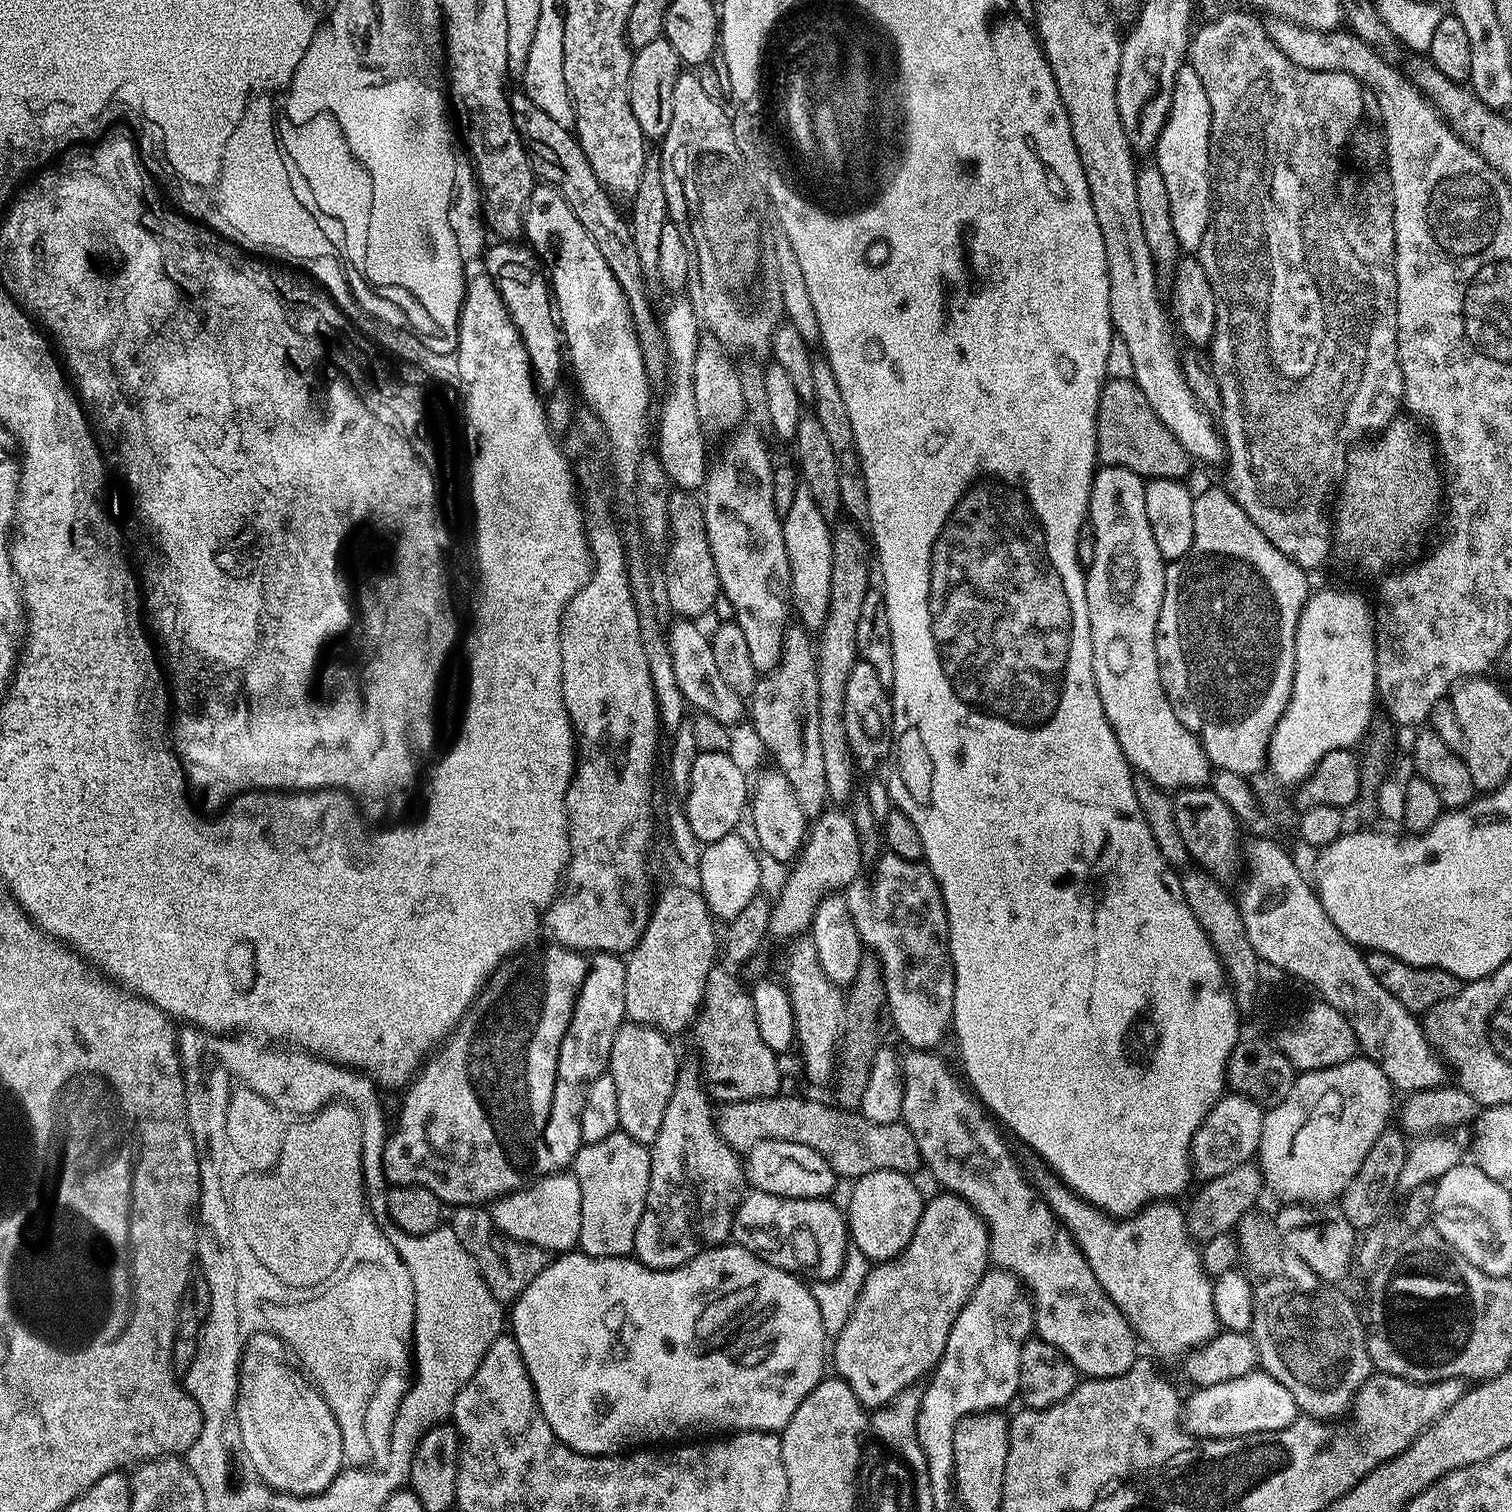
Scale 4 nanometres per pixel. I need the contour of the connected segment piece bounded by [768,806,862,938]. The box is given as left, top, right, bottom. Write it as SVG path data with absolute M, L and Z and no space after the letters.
M840 806L825 807L824 813L815 817L810 831L807 833L804 846L800 851L798 859L791 865L792 873L780 892L780 897L775 897L772 906L772 917L770 918L769 933L774 937L788 936L787 938L800 938L811 929L814 910L818 910L818 902L822 902L824 896L830 896L847 889L849 884L857 883L856 876L862 868L859 852L859 836L855 830L852 817Z

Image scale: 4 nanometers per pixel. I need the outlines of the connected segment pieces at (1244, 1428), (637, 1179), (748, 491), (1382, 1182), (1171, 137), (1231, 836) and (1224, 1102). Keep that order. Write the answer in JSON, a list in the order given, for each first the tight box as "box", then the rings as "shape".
[{"box":[1182,1370,1298,1438],"shape":[[[1259,1370],[1242,1374],[1242,1378],[1230,1378],[1230,1382],[1196,1388],[1193,1393],[1182,1404],[1182,1427],[1192,1436],[1230,1438],[1255,1432],[1273,1432],[1293,1424],[1298,1415],[1290,1390],[1286,1390],[1282,1382],[1274,1382],[1270,1374]]]},{"box":[570,1130,651,1258],"shape":[[[619,1130],[610,1134],[610,1138],[602,1138],[602,1142],[581,1143],[578,1154],[572,1159],[570,1171],[578,1178],[578,1186],[582,1190],[582,1230],[578,1248],[583,1255],[625,1258],[633,1255],[634,1230],[638,1230],[638,1222],[646,1206],[651,1161],[651,1151],[645,1145],[634,1142],[634,1138]]]},{"box":[702,426,792,674],"shape":[[[740,426],[735,429],[727,438],[728,441],[720,448],[720,453],[707,465],[707,476],[704,479],[702,487],[702,507],[704,510],[704,525],[706,526],[706,534],[708,535],[708,541],[710,542],[710,554],[714,558],[714,566],[716,567],[716,573],[718,574],[718,582],[720,583],[720,591],[723,599],[728,599],[730,607],[736,611],[734,616],[734,623],[738,626],[742,626],[742,635],[746,638],[746,646],[750,646],[750,662],[754,662],[757,673],[763,674],[769,672],[780,661],[780,655],[782,654],[782,646],[784,645],[784,633],[789,627],[790,621],[788,621],[788,612],[790,616],[790,589],[792,583],[790,582],[790,562],[786,558],[786,542],[784,541],[784,535],[782,534],[782,517],[776,513],[774,504],[774,461],[772,462],[772,456],[768,453],[768,448],[764,445],[764,440],[759,431],[755,427]]]},{"box":[1338,1126,1407,1230],"shape":[[[1392,1126],[1385,1128],[1378,1142],[1370,1146],[1370,1154],[1366,1154],[1366,1158],[1362,1158],[1362,1166],[1358,1166],[1358,1174],[1354,1174],[1346,1190],[1338,1197],[1338,1207],[1342,1214],[1346,1214],[1346,1222],[1350,1222],[1352,1228],[1372,1230],[1377,1227],[1376,1223],[1379,1222],[1392,1191],[1397,1191],[1402,1174],[1402,1162],[1406,1162],[1407,1153],[1405,1133]]]},{"box":[1154,66,1214,254],"shape":[[[1191,66],[1180,67],[1172,90],[1172,100],[1160,126],[1160,136],[1156,139],[1154,163],[1162,174],[1162,182],[1166,182],[1174,238],[1178,238],[1181,249],[1188,254],[1199,253],[1202,234],[1206,234],[1206,226],[1212,217],[1214,185],[1208,167],[1211,117],[1210,98],[1206,98],[1198,74]]]},{"box":[1172,787,1242,882],"shape":[[[1211,787],[1181,788],[1175,793],[1172,805],[1182,842],[1186,842],[1189,857],[1215,880],[1228,882],[1242,868],[1242,824]]]},{"box":[1188,1094,1265,1181],"shape":[[[1225,1094],[1206,1114],[1198,1126],[1188,1151],[1190,1167],[1201,1181],[1213,1180],[1239,1164],[1247,1164],[1256,1155],[1258,1142],[1262,1136],[1262,1122],[1265,1109],[1248,1096]]]}]

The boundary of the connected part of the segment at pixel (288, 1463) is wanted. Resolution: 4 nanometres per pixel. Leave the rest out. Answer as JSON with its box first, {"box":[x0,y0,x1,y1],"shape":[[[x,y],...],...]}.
{"box":[234,1336,345,1496],"shape":[[[275,1336],[265,1341],[248,1343],[243,1341],[240,1353],[240,1377],[234,1409],[234,1424],[240,1431],[240,1444],[257,1472],[259,1483],[279,1492],[295,1496],[313,1496],[334,1482],[334,1478],[345,1467],[342,1450],[342,1434],[330,1406],[312,1387],[303,1371],[292,1369],[289,1349]]]}

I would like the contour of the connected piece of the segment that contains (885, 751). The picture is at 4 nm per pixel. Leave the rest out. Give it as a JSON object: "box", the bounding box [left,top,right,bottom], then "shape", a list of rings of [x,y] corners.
{"box":[844,662,892,769],"shape":[[[857,662],[846,682],[844,725],[848,731],[848,745],[857,769],[876,768],[892,754],[892,701],[889,689],[882,686],[874,666]]]}

